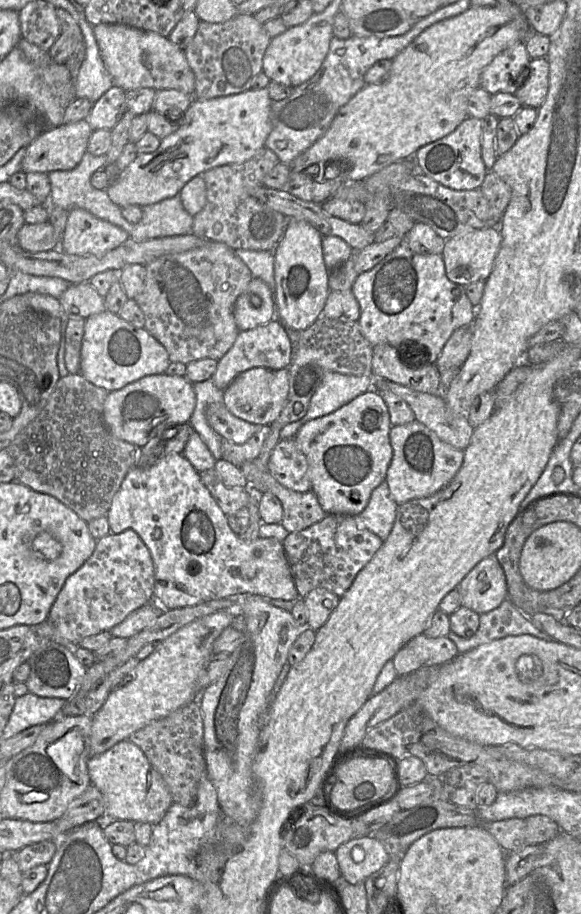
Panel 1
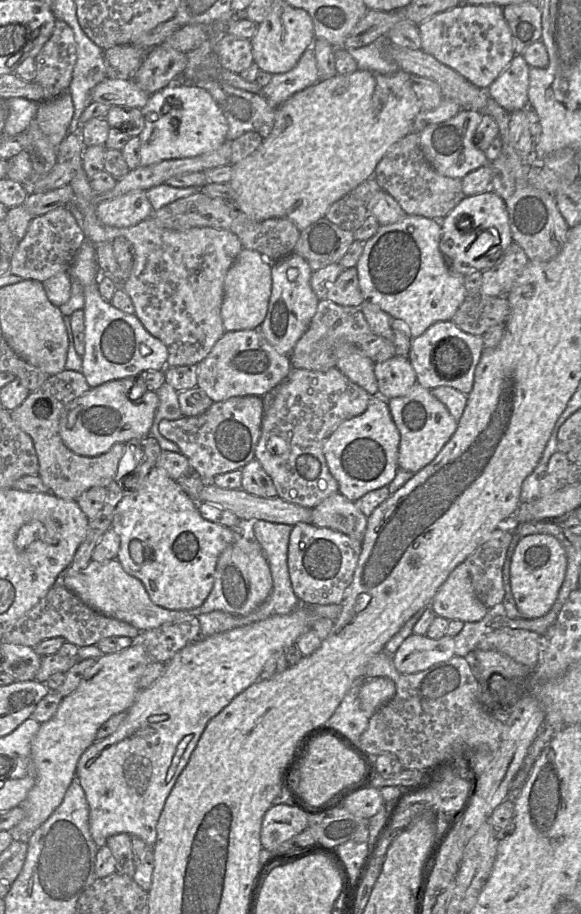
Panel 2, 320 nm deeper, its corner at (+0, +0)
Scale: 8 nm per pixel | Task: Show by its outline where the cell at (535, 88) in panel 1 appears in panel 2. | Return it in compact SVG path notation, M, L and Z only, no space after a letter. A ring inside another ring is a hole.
M515 55L509 66L490 85L487 92L509 113L526 109L529 106L530 66L523 55Z

